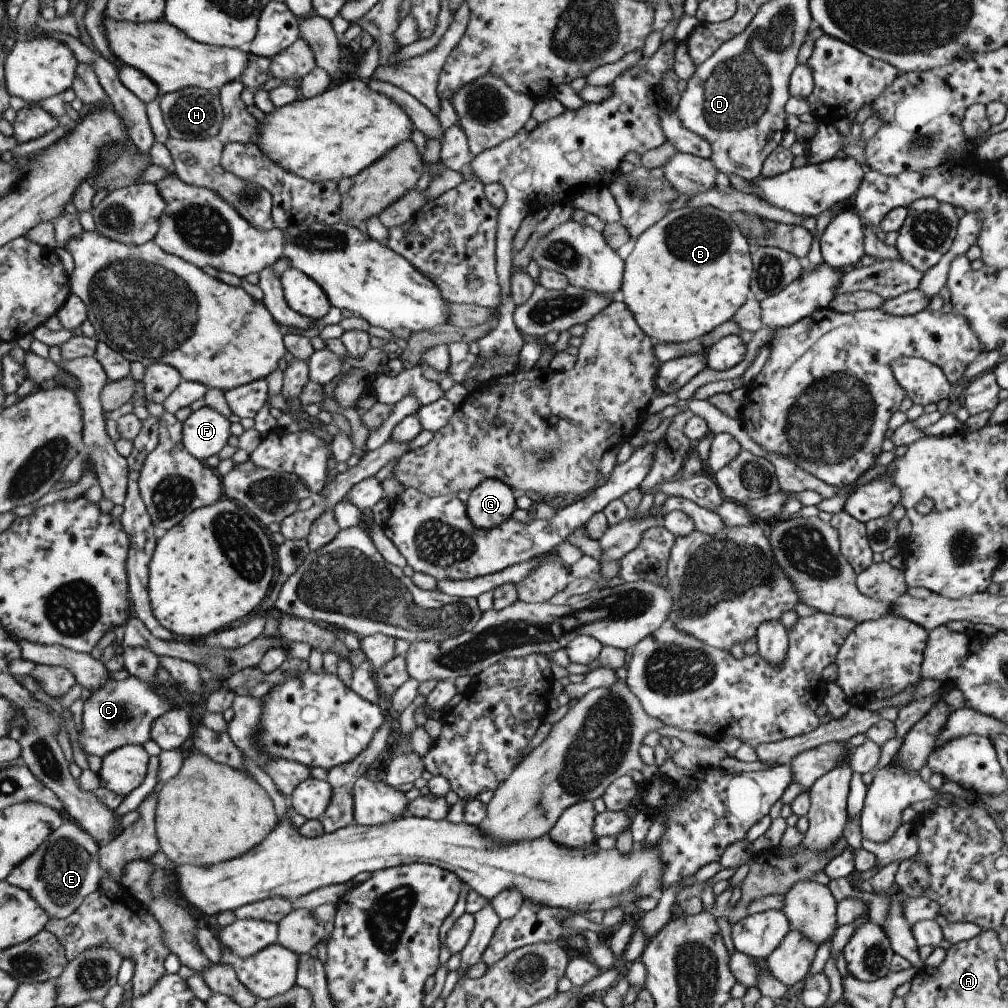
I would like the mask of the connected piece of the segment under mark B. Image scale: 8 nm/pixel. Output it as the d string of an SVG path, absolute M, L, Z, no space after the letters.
M683 205L678 209L667 211L661 220L647 227L636 238L633 249L624 260L618 299L621 300L628 308L628 311L631 312L637 326L643 331L643 334L646 334L649 338L655 338L659 343L684 343L694 338L701 338L710 330L713 330L721 323L732 318L739 306L741 306L750 295L750 274L752 271L752 260L750 257L752 248L748 246L747 239L736 224L737 220L732 217L731 213L715 208L714 206L697 206L691 208L687 205Z

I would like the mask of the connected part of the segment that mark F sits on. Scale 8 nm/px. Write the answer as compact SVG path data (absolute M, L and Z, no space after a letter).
M209 405L197 409L185 422L183 442L202 461L219 454L231 438L231 422Z

